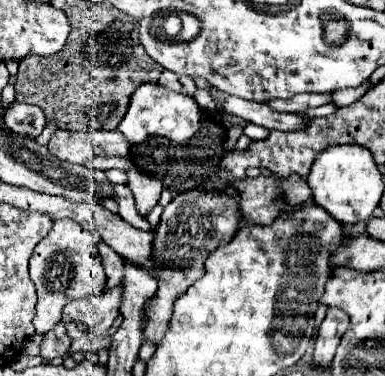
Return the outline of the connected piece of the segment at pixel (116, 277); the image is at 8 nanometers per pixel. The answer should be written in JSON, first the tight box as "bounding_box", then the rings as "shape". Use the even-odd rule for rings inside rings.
{"bounding_box":[99,242,121,292],"shape":[[[105,242],[99,244],[99,250],[101,250],[101,258],[103,258],[103,268],[105,268],[105,274],[107,274],[107,284],[105,284],[105,292],[109,288],[115,288],[121,280],[121,256],[105,246]]]}

